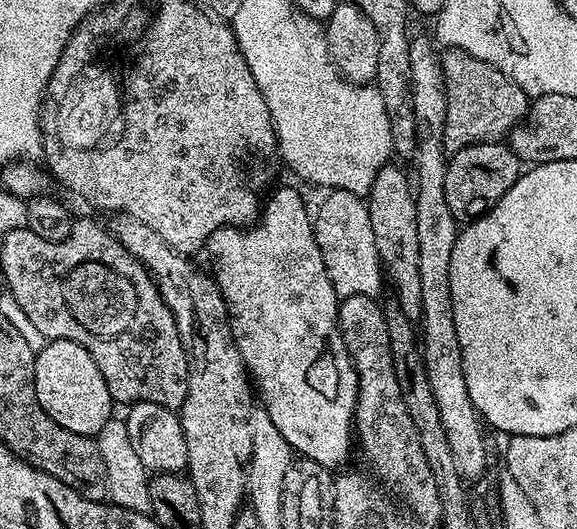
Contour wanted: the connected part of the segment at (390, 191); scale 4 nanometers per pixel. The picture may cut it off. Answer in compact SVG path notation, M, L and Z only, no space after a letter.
M395 164L383 166L374 177L366 197L370 212L370 226L374 228L374 244L378 248L386 278L396 289L395 305L406 317L416 320L423 315L422 280L418 266L418 220L413 183Z

